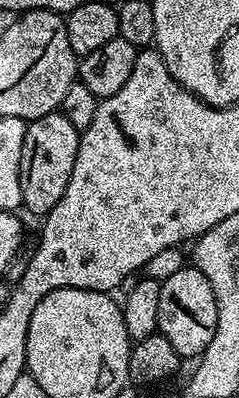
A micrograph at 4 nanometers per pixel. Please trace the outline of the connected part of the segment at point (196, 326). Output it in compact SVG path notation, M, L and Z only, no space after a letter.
M185 265L168 276L163 276L158 293L158 325L157 332L174 345L174 349L182 357L199 357L203 355L206 345L214 338L214 329L218 329L218 305L214 297L214 289L210 281L197 267Z

